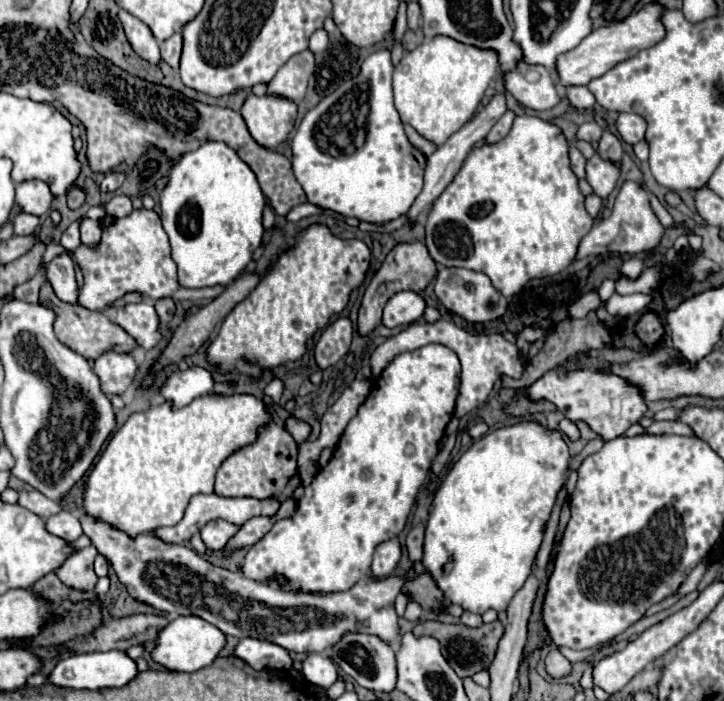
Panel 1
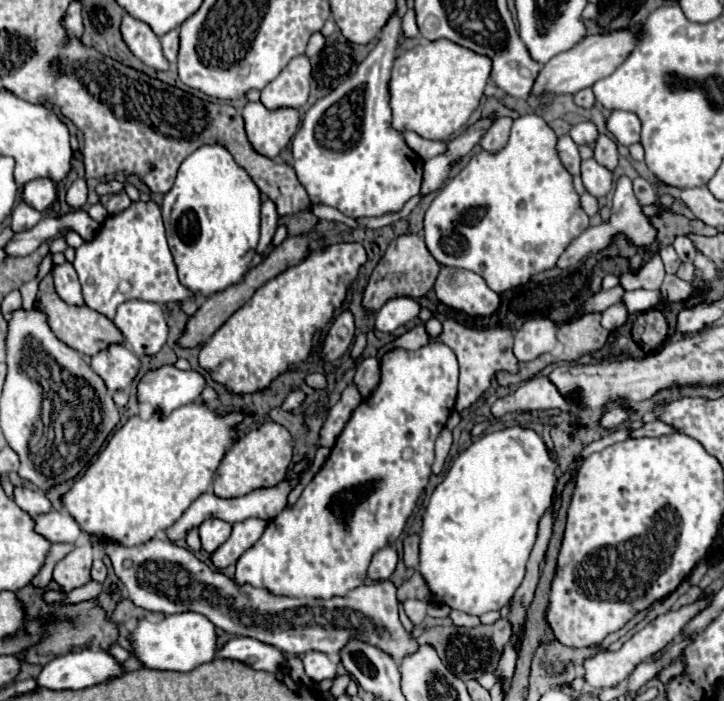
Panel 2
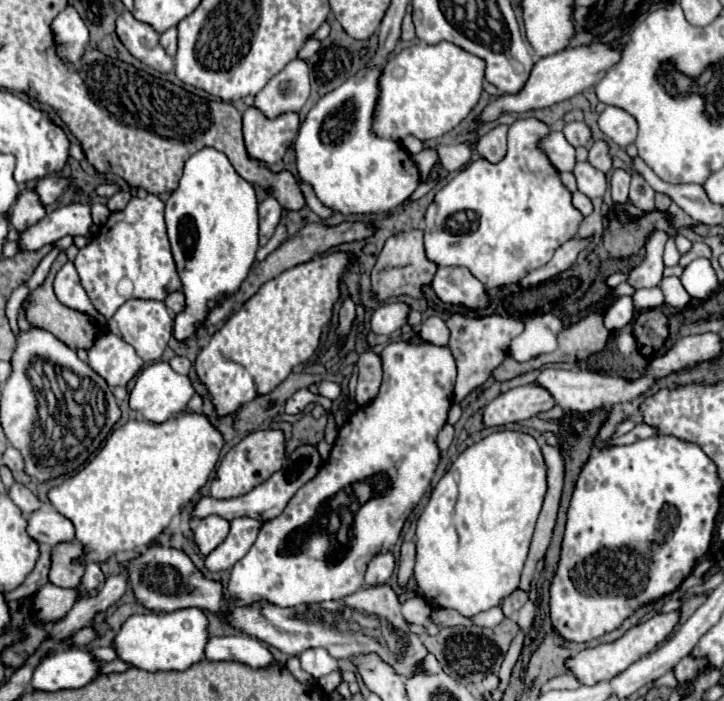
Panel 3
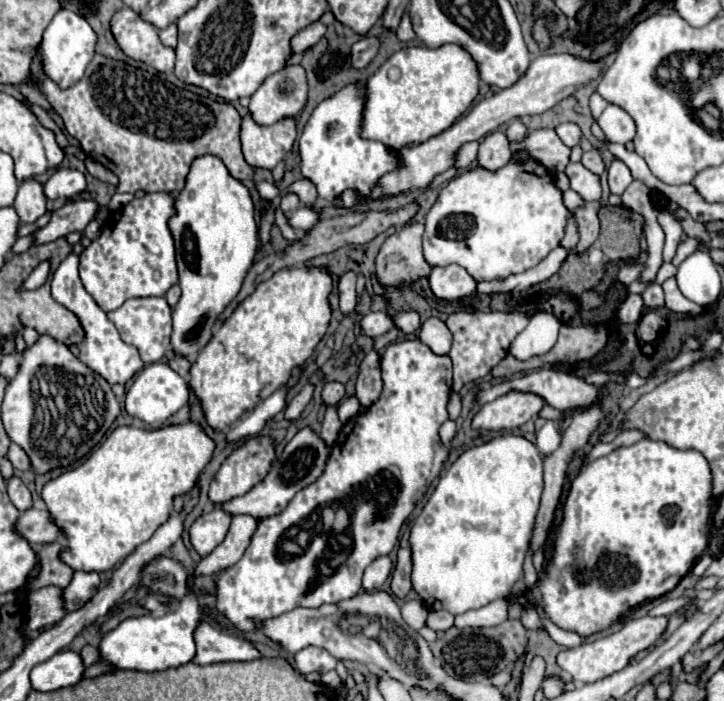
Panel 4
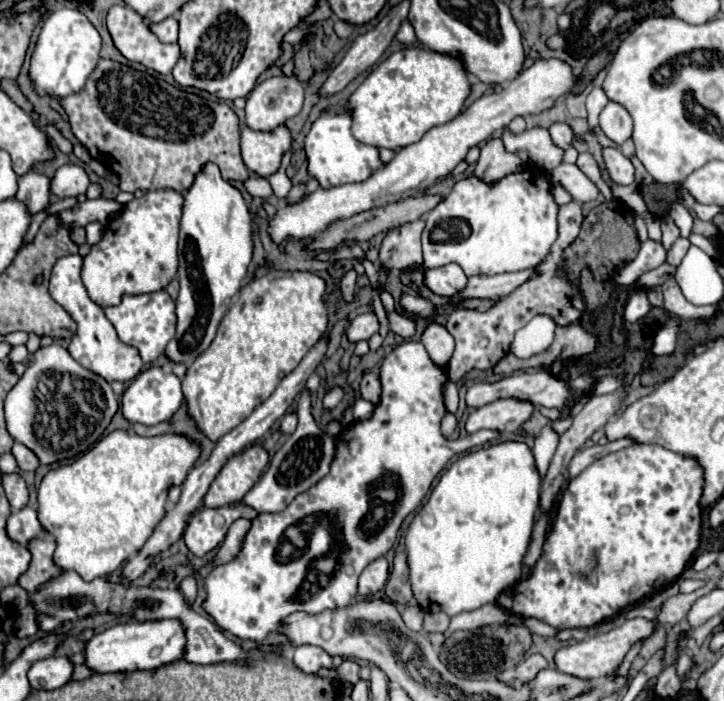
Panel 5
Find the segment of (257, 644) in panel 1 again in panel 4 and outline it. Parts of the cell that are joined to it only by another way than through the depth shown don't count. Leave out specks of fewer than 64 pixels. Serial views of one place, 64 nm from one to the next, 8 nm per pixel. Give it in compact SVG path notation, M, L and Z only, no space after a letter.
M204 618L196 626L194 640L196 640L196 656L192 658L194 664L242 662L260 658L260 652L248 640L220 632Z

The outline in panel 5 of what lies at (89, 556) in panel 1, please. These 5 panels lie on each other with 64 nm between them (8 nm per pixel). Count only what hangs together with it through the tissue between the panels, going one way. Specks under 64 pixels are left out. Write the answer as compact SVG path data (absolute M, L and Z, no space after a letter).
M40 534L38 538L30 540L30 542L26 544L26 548L30 550L32 560L30 560L28 570L20 576L18 584L20 584L26 592L32 592L32 590L36 590L40 584L44 584L46 580L50 580L50 578L62 574L62 570L52 562L52 554L54 554L56 542L54 542L48 534Z

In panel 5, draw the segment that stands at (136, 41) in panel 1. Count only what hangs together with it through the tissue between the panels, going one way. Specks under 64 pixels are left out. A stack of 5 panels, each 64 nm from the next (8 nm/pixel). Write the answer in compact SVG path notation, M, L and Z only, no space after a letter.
M112 6L108 10L108 16L106 16L106 26L108 26L108 32L110 32L112 40L114 40L114 46L130 62L140 62L142 66L152 68L152 70L156 70L160 74L170 74L174 64L180 58L180 46L178 44L162 44L160 40L156 40L156 36L146 26L144 18L138 12L134 12L132 8L128 8L128 6Z

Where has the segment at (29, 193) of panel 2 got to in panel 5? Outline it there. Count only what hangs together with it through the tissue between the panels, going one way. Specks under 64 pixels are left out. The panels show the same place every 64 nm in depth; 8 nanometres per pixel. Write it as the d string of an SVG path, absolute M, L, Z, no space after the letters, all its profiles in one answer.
M66 164L58 168L56 176L52 178L52 194L56 194L58 198L80 196L86 192L88 186L90 186L90 180L86 170L76 164Z

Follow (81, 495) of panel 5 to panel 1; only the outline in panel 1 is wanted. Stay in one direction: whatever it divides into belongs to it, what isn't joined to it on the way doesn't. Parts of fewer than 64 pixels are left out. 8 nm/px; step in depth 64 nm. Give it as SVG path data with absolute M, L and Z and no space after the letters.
M206 394L180 410L172 410L170 402L164 402L156 408L150 408L148 412L132 414L126 424L110 438L106 450L88 474L78 510L96 522L106 522L126 532L130 538L136 538L138 534L154 534L162 526L174 526L182 520L182 514L192 496L214 492L214 474L220 464L238 448L254 442L258 428L268 422L270 414L266 412L264 402L248 394Z

